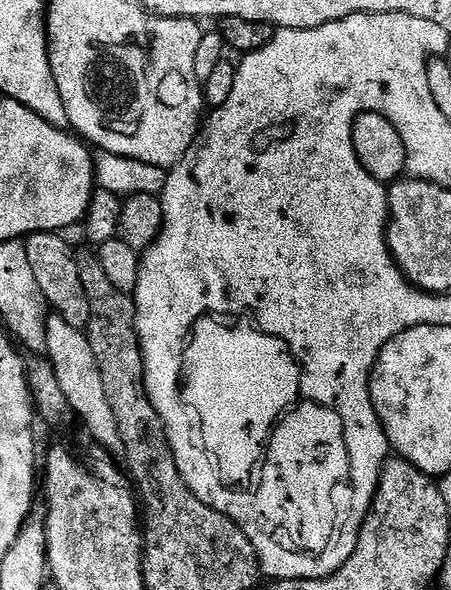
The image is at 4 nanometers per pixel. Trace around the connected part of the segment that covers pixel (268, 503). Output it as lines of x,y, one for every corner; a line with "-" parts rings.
306,406
300,412
296,412
292,418
288,418
284,422
284,426
280,428
276,442
272,444
272,452
270,452
270,462
266,468
266,478
264,478
264,486
262,486
262,496
260,496
260,518
264,518
264,528
266,530
286,530
292,532
294,540
298,542
298,546
323,546
331,545
332,538
332,518
340,518
340,514
344,514
344,510
352,510
352,502
356,499
355,473
352,465
352,451
349,449
347,427
343,424
343,417
340,410
334,406

